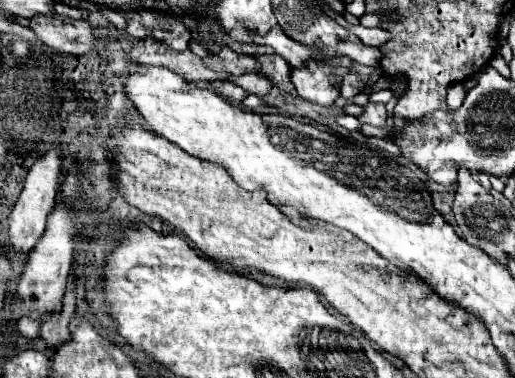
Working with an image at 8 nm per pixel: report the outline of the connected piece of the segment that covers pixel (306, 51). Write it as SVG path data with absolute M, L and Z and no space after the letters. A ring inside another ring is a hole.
M274 26L274 30L270 30L270 34L266 34L266 40L258 38L258 44L272 46L294 68L304 66L306 60L316 58L316 56L322 54L316 46L312 46L312 48L310 46L302 46L294 38L288 38L280 26Z

